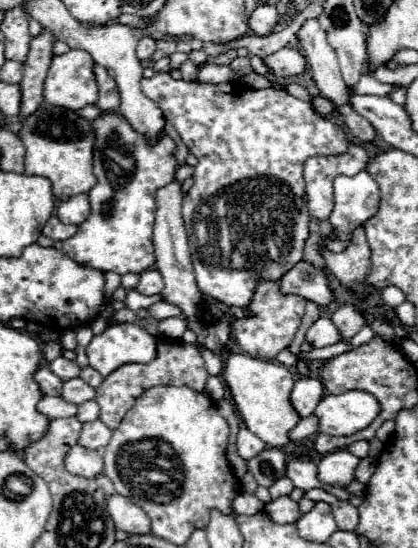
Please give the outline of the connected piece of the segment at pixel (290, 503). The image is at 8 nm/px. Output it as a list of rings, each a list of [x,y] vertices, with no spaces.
[[[282,496],[282,498],[276,498],[272,502],[268,502],[264,506],[266,514],[276,522],[276,524],[294,524],[298,522],[298,518],[302,516],[300,514],[300,508],[298,508],[298,502],[294,502],[292,498],[288,496]]]

